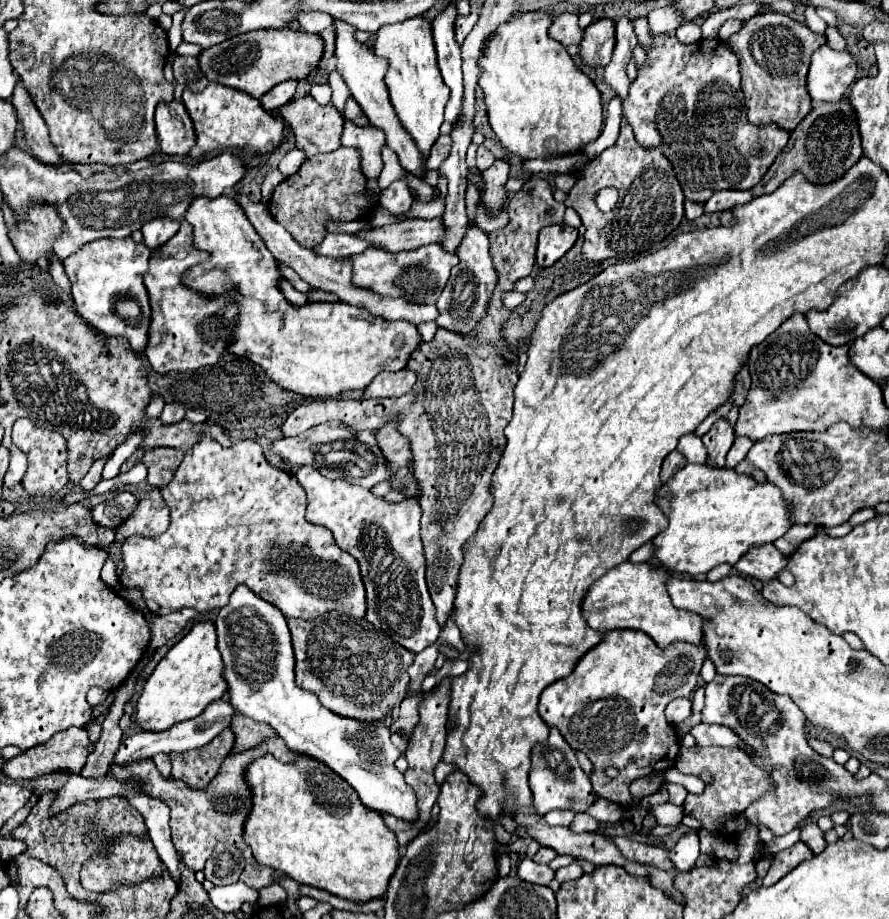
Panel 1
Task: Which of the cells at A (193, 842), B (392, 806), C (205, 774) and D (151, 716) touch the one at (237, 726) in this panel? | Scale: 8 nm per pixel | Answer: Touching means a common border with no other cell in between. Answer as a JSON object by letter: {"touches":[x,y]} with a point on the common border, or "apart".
{"A":{"touches":[254,747]},"B":{"touches":[258,721]},"C":{"touches":[232,741]},"D":"apart"}

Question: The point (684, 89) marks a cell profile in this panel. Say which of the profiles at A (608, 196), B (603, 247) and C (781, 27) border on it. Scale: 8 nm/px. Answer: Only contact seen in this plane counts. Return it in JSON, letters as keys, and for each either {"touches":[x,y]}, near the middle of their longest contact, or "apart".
{"A":"apart","B":{"touches":[661,153]},"C":{"touches":[743,96]}}

